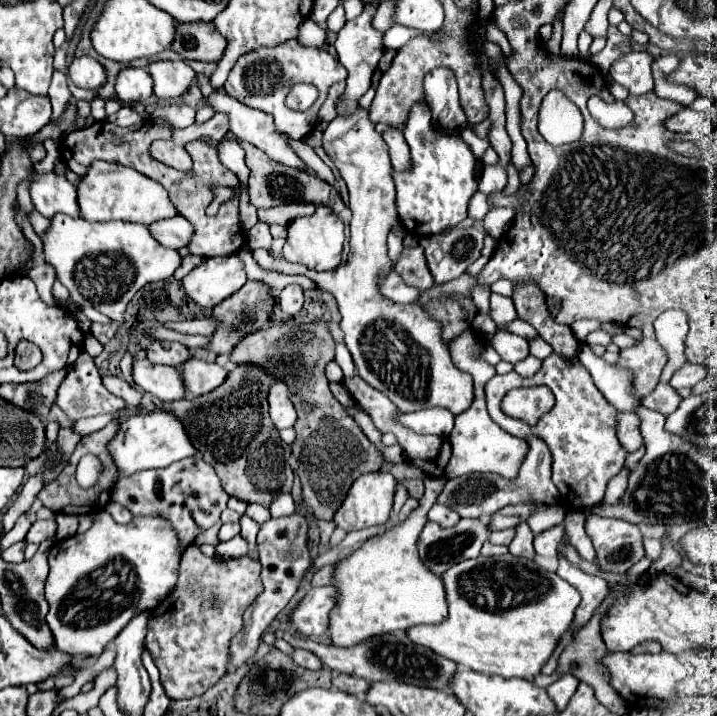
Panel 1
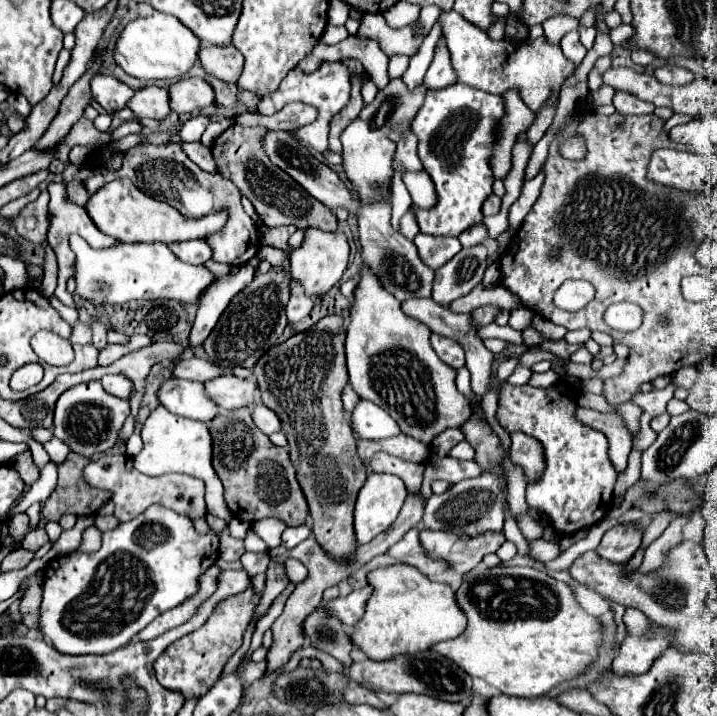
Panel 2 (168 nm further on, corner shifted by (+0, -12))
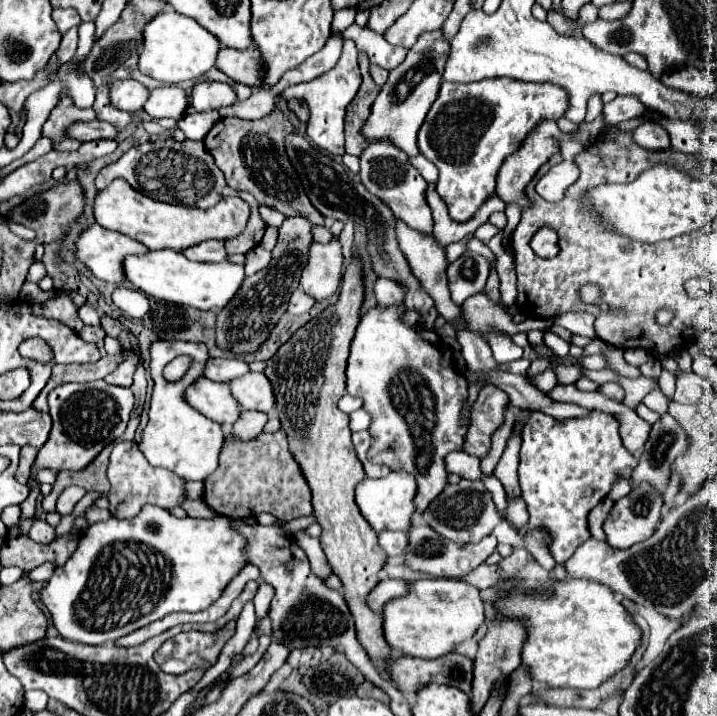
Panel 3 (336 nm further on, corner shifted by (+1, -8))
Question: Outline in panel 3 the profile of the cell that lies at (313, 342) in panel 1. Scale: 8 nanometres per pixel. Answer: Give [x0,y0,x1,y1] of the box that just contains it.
[264,260,390,662]

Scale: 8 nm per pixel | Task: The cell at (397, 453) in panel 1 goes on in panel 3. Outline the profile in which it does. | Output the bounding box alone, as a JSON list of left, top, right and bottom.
[356,472,416,532]

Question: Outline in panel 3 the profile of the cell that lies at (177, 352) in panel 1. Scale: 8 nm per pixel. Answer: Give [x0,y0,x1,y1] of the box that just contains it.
[204,358,248,382]

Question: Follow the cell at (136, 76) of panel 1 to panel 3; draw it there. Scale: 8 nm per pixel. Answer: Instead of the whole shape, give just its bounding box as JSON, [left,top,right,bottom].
[144,86,188,120]

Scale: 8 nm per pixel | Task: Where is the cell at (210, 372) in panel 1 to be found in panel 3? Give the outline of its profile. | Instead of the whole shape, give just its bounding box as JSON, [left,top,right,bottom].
[228,372,274,412]

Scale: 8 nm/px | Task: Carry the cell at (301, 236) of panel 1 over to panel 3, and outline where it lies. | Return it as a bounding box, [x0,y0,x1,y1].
[300,238,342,300]

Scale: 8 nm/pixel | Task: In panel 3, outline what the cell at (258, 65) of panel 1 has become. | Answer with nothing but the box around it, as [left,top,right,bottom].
[280,40,362,154]

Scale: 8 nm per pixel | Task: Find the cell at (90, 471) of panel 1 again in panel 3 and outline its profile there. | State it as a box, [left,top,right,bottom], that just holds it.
[108,442,188,518]

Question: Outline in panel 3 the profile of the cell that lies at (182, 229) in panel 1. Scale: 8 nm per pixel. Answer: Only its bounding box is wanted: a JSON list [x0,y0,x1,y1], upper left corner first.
[182,240,226,262]

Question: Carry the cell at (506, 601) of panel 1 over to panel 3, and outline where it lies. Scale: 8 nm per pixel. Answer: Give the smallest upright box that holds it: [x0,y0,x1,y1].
[492,578,640,688]

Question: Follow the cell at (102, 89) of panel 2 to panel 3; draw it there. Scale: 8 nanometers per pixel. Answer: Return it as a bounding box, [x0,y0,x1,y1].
[110,80,148,112]

